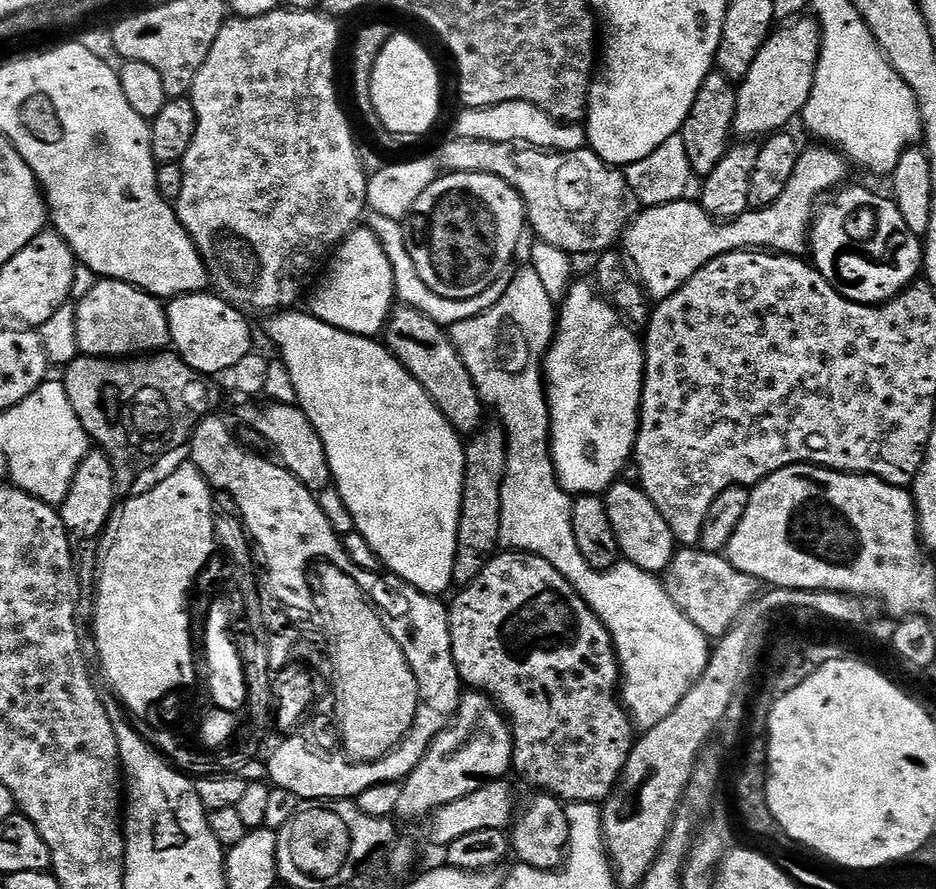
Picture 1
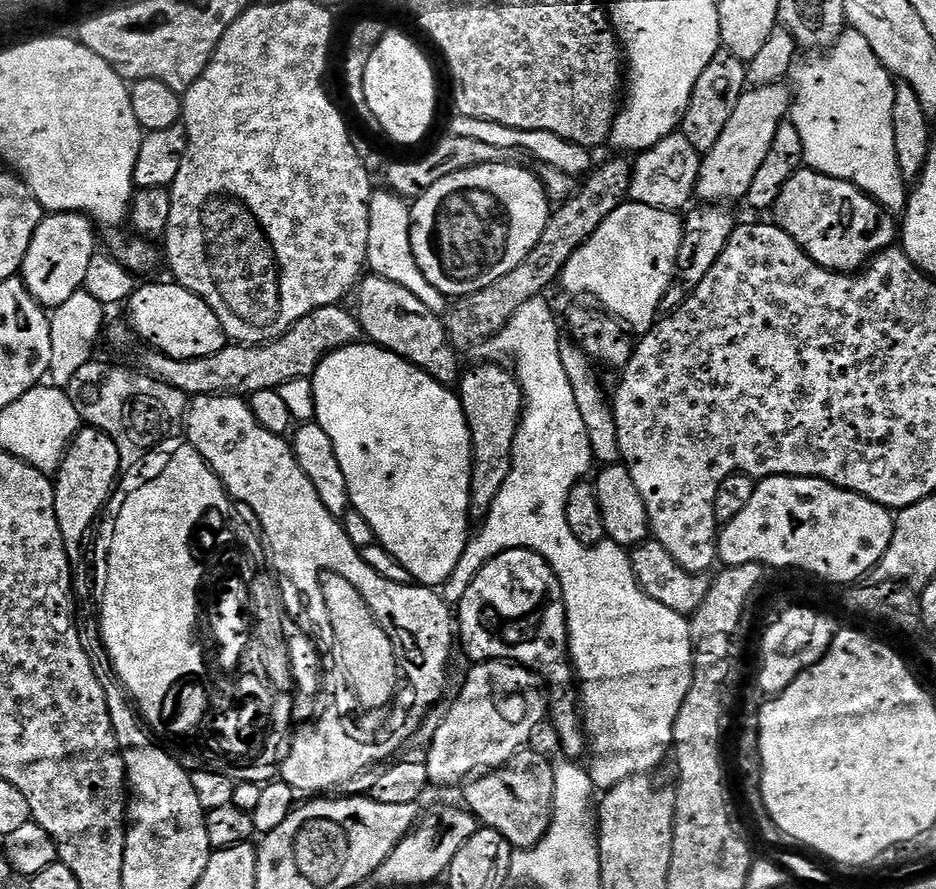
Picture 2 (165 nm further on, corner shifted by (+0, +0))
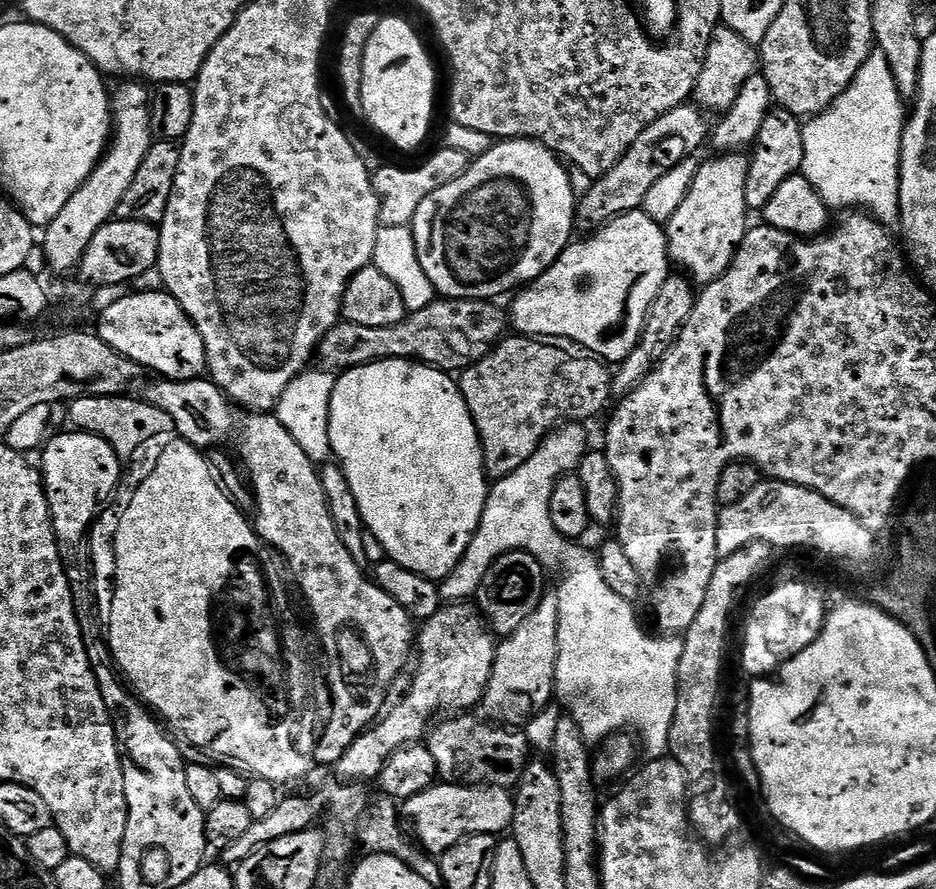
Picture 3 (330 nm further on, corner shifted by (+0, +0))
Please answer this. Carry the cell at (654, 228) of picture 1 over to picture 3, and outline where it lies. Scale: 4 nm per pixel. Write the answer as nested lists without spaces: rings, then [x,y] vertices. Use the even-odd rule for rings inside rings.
[[[644,210],[616,216],[593,232],[596,233],[581,244],[569,243],[562,255],[538,279],[515,293],[516,301],[510,307],[510,324],[521,336],[555,338],[560,342],[573,340],[584,347],[581,349],[585,353],[609,365],[619,366],[631,354],[634,346],[638,346],[640,335],[644,332],[646,314],[670,275],[668,238],[661,221],[651,220]]]

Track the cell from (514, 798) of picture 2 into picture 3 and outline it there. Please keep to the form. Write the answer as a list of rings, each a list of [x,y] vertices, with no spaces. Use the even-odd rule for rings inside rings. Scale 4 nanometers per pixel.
[[[456,714],[441,719],[429,731],[426,747],[430,754],[434,754],[437,777],[450,784],[515,789],[530,761],[530,747],[525,733],[504,726],[493,726],[474,717],[472,714]]]

